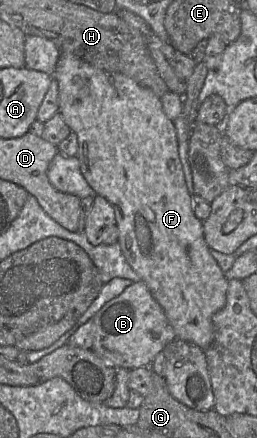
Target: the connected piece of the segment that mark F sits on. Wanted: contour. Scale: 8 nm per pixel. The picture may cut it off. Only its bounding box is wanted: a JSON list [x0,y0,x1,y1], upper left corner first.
[53,53,228,351]

